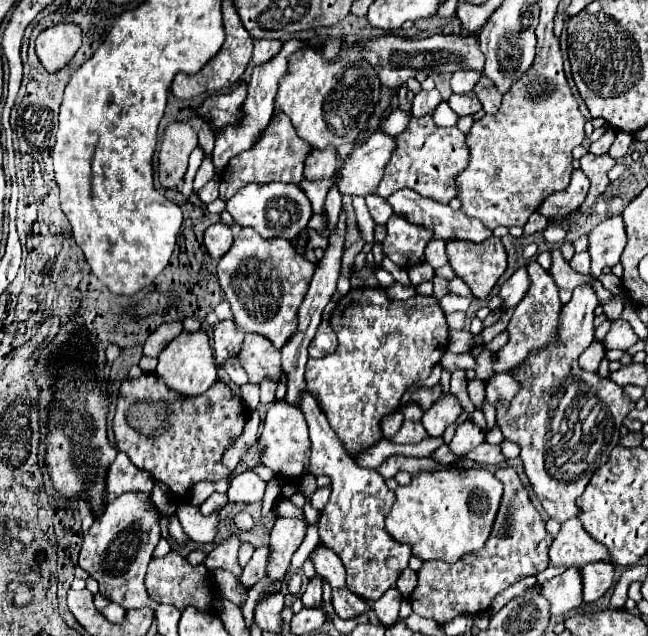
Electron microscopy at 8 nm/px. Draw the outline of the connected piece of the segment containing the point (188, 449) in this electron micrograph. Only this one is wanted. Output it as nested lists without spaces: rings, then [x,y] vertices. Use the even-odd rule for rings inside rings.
[[[143,373],[139,379],[125,379],[119,387],[117,397],[117,409],[113,417],[113,433],[117,441],[117,451],[123,451],[129,455],[131,463],[139,467],[141,471],[151,473],[155,481],[161,481],[167,485],[173,501],[185,501],[189,497],[189,491],[199,481],[219,481],[223,477],[229,477],[231,469],[223,465],[223,453],[231,447],[231,443],[243,433],[245,427],[245,405],[241,397],[233,395],[229,385],[223,381],[213,383],[203,395],[197,397],[185,397],[177,391],[171,391],[163,379],[155,373]],[[139,401],[149,403],[161,403],[169,409],[165,429],[157,437],[145,437],[139,431],[155,431],[159,427],[159,419],[143,407]],[[131,407],[131,427],[139,427],[139,431],[131,429],[127,423],[127,411]]]

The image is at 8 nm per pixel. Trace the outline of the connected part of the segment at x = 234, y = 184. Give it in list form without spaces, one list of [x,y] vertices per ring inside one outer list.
[[[279,113],[277,119],[267,127],[265,135],[259,139],[255,147],[249,151],[243,151],[241,155],[233,157],[229,165],[223,169],[221,175],[221,193],[219,197],[223,201],[229,201],[237,189],[241,189],[247,183],[271,183],[271,181],[281,181],[281,183],[299,183],[301,181],[301,165],[307,155],[307,143],[299,139],[295,129],[291,127],[291,121],[287,121],[287,115]]]

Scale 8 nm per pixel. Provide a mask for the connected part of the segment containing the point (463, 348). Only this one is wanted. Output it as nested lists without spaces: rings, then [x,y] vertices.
[[[452,330],[449,333],[447,350],[454,354],[469,353],[473,344],[474,335],[470,331]]]

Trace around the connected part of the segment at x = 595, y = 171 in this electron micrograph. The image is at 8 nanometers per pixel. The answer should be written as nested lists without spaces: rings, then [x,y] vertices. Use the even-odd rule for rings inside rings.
[[[583,155],[581,157],[581,169],[583,173],[591,179],[591,189],[589,189],[589,195],[585,199],[585,203],[581,205],[579,211],[575,211],[573,215],[569,217],[579,217],[583,211],[587,211],[595,199],[607,189],[609,185],[609,179],[607,179],[607,171],[615,165],[615,159],[611,155]]]

